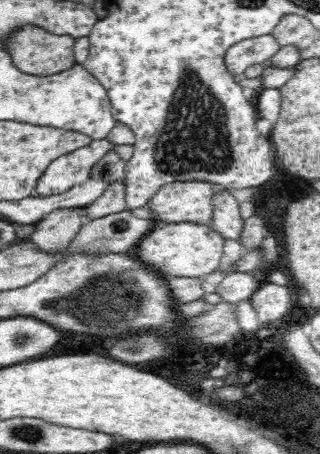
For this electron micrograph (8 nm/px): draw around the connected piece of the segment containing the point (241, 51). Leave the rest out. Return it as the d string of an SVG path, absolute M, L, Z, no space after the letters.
M274 34L248 38L228 48L225 63L232 75L242 77L248 68L270 60L282 48Z

